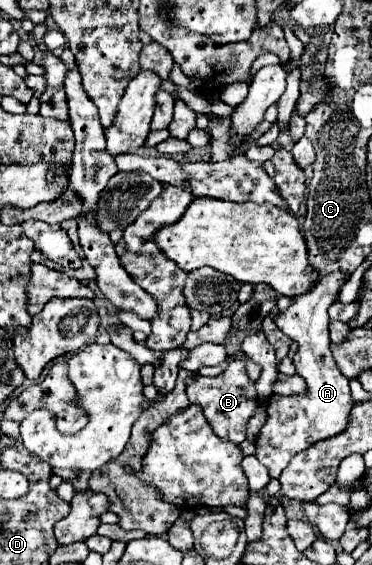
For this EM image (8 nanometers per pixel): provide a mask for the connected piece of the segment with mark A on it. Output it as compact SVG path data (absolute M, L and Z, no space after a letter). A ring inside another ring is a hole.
M331 272L323 276L317 286L303 294L293 298L287 310L279 312L273 320L275 324L295 342L299 342L299 354L293 356L297 374L305 380L307 392L299 396L271 396L267 404L267 422L263 424L255 446L257 446L257 460L269 468L271 478L279 478L279 474L285 470L289 460L303 452L305 448L313 446L319 440L331 438L339 432L343 432L349 424L349 412L353 408L351 392L349 392L349 380L339 372L337 362L331 354L331 340L329 340L329 316L327 310L333 302L339 300L339 292L343 284L349 280L347 274Z

